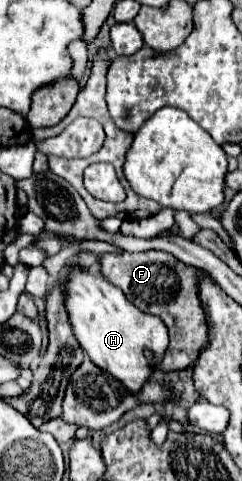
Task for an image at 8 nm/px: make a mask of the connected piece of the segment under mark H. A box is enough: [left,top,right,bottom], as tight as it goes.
[65,267,167,395]

